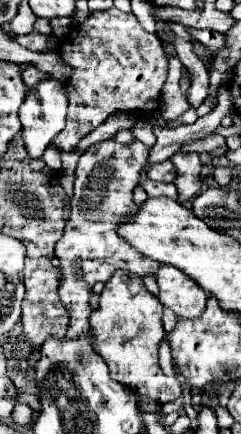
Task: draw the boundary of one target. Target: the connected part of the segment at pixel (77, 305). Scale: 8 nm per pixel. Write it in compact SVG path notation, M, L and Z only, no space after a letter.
M107 140L93 144L79 158L75 170L75 194L71 200L71 218L67 220L63 238L55 246L55 256L59 258L65 274L59 286L59 298L67 308L71 308L71 322L65 334L69 340L89 330L89 324L77 324L77 320L87 320L91 314L87 302L95 282L107 282L117 270L125 270L129 274L139 274L141 278L145 278L149 274L157 274L157 270L161 268L161 262L139 254L117 234L119 222L123 222L123 218L131 218L139 210L131 194L133 188L139 184L143 168L147 166L147 154L149 148L139 140L135 140L131 146Z

